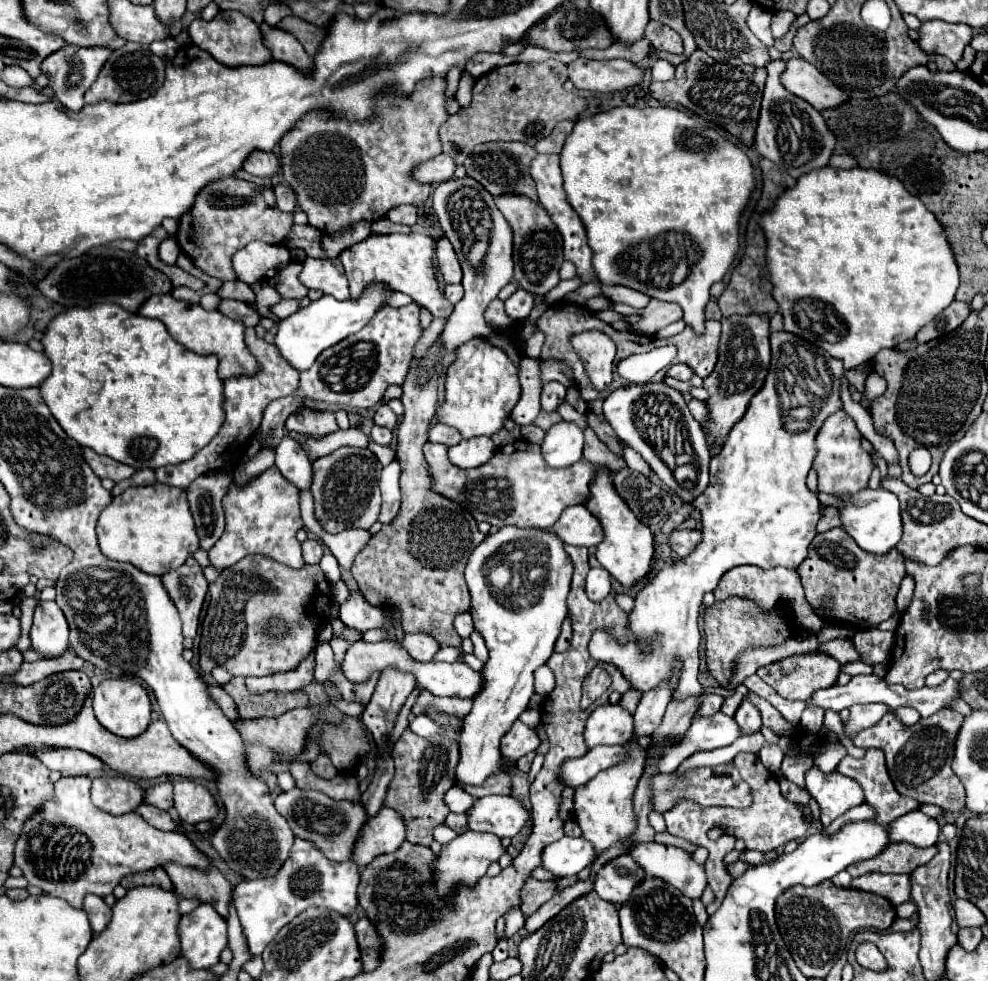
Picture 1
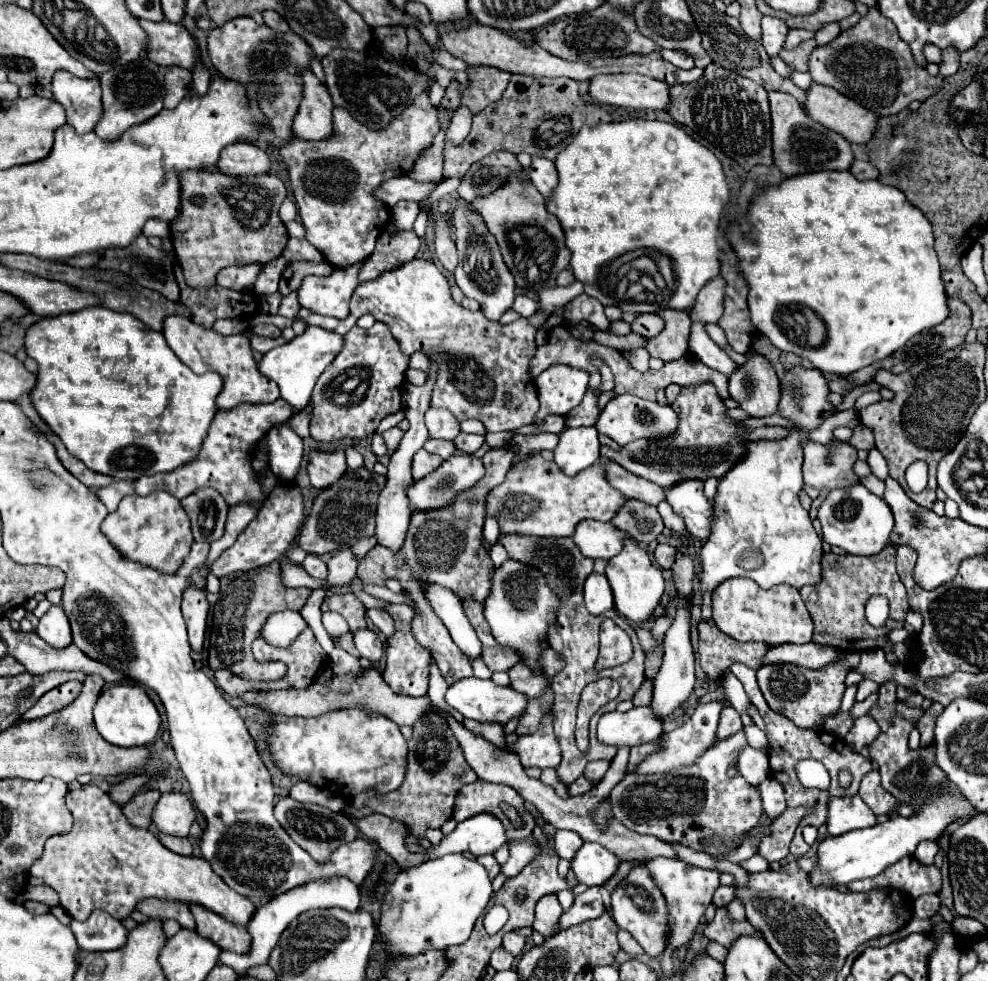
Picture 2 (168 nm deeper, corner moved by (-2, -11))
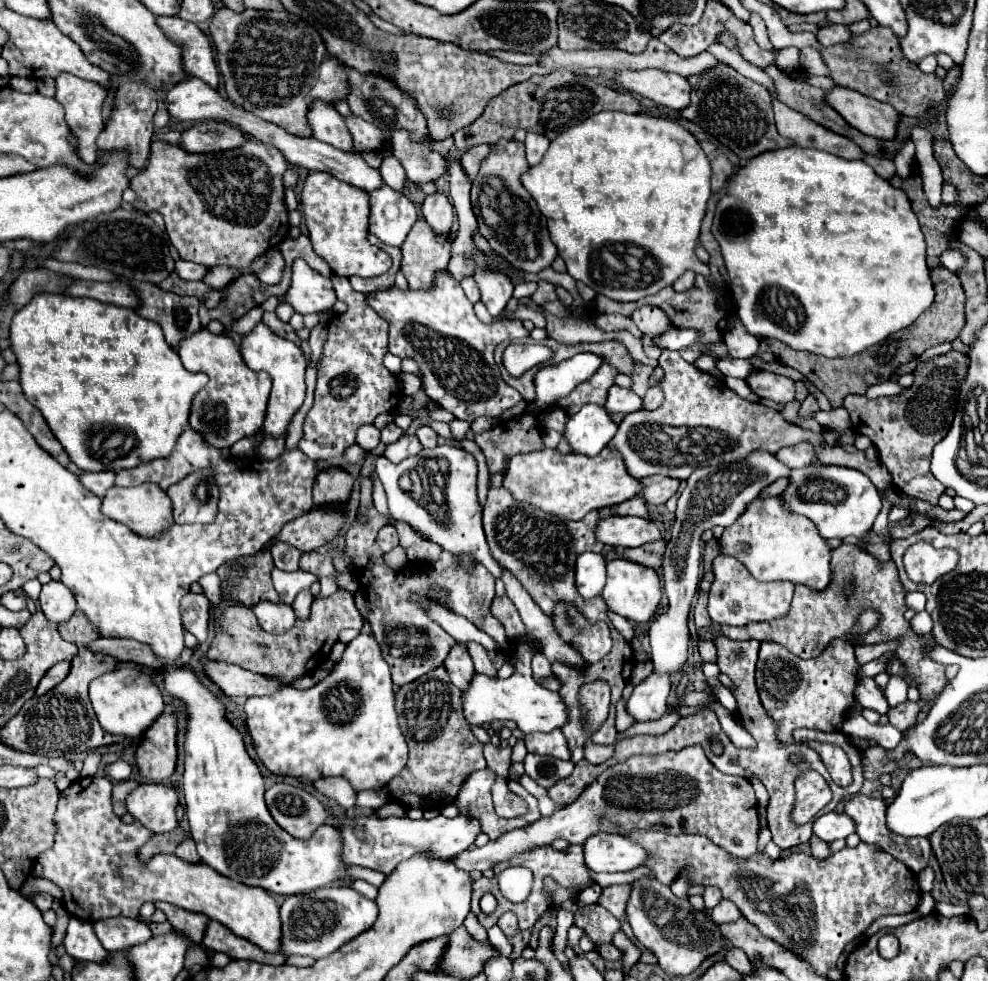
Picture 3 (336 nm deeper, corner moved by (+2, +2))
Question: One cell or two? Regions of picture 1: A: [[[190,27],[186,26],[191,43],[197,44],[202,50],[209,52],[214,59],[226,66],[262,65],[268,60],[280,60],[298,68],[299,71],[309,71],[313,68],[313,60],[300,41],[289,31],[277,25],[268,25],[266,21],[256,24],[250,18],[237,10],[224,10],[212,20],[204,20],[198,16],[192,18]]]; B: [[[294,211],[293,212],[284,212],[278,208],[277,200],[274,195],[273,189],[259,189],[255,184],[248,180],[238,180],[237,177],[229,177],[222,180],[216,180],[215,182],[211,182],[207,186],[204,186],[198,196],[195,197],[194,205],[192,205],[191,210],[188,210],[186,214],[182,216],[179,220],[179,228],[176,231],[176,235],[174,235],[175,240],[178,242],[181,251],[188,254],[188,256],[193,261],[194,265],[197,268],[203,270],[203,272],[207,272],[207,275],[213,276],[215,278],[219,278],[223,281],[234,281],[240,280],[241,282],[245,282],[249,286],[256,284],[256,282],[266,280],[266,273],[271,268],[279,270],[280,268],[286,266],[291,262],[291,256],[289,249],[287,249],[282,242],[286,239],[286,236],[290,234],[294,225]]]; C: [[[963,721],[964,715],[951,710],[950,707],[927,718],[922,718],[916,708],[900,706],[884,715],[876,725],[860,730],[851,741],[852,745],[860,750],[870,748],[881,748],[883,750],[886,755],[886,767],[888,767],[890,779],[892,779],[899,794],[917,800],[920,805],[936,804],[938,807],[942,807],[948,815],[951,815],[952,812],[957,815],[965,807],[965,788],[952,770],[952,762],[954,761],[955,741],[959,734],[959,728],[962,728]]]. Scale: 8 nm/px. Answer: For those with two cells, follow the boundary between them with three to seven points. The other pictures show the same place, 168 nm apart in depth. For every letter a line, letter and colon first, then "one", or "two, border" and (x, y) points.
A: two, border (259, 24), (258, 28), (262, 42), (273, 58)
B: two, border (281, 245), (258, 240), (244, 245), (232, 256), (233, 272), (238, 279)
C: two, border (892, 712), (900, 722), (908, 725), (918, 721), (920, 717)

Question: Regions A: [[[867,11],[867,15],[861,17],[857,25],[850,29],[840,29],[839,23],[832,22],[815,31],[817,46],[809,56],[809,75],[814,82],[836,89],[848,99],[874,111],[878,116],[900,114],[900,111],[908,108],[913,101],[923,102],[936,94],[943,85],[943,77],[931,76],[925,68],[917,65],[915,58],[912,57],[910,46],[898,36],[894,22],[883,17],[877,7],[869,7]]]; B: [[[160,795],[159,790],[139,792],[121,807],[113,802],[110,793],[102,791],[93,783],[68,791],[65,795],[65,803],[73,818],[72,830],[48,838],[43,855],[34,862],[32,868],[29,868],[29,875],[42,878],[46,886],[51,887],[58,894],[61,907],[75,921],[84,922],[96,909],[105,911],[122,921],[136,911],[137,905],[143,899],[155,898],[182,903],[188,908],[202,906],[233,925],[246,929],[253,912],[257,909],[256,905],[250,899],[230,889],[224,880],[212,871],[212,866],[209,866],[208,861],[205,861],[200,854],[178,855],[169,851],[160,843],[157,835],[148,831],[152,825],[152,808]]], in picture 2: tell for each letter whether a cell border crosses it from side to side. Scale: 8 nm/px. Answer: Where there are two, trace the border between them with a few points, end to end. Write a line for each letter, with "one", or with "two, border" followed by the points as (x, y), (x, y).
A: two, border (843, 30), (828, 44), (817, 46)
B: two, border (122, 807), (120, 809), (121, 813), (132, 825), (147, 829)

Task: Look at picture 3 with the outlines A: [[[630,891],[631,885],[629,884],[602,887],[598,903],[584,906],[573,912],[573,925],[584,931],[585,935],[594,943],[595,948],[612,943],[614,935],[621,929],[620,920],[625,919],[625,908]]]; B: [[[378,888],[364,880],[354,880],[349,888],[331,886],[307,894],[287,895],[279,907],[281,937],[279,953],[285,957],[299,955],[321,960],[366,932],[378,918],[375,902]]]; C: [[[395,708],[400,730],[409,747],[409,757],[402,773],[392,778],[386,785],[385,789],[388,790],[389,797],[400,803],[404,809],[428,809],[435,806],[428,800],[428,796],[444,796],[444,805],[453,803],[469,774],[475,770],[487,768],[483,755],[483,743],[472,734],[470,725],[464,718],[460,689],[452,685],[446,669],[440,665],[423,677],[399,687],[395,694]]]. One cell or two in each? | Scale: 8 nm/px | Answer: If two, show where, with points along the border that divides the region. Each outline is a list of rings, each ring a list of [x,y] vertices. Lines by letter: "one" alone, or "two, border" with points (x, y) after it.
A: two, border (597, 903), (605, 907), (619, 921)
B: two, border (349, 887), (361, 895), (374, 900)
C: one

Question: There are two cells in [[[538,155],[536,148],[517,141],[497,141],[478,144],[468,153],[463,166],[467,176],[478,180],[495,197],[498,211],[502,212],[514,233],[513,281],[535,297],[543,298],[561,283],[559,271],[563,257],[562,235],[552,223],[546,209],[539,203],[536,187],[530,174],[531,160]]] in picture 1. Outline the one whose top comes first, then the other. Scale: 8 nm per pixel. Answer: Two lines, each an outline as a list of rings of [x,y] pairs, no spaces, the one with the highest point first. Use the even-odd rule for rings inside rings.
[[[497,141],[478,144],[468,153],[463,166],[466,168],[467,176],[478,180],[478,183],[486,188],[492,196],[497,197],[504,194],[527,196],[529,200],[539,203],[536,187],[530,174],[531,160],[538,155],[536,148],[517,141]]]
[[[504,194],[495,197],[495,203],[514,233],[513,281],[535,297],[543,298],[562,282],[559,271],[565,258],[560,231],[548,217],[546,209],[540,203],[529,200],[527,196]]]

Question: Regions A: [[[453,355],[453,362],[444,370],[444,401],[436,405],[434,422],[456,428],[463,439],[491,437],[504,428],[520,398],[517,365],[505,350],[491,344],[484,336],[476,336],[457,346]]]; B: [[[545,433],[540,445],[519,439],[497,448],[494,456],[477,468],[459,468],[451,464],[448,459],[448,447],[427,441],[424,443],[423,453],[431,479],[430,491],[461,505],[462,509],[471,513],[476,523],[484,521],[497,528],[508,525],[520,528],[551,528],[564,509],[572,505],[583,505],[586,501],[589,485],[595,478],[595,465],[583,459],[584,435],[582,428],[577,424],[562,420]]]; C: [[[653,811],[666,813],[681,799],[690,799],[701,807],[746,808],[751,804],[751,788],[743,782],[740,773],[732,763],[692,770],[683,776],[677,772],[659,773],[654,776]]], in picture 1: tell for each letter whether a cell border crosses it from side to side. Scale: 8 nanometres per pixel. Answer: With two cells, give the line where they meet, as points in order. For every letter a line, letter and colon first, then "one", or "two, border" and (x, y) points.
A: one
B: two, border (540, 445), (541, 457), (550, 466), (563, 467), (582, 459)
C: one

